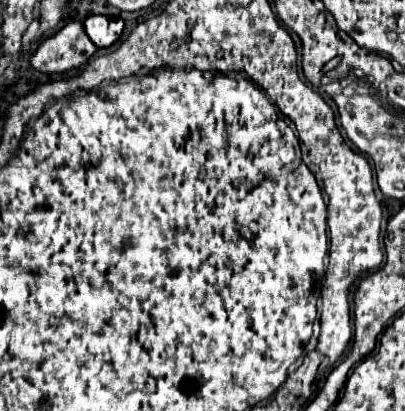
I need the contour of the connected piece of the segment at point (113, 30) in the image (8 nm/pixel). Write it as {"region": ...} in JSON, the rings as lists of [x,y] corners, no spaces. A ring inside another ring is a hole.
{"region":[[[88,16],[82,24],[84,24],[88,38],[98,48],[112,46],[124,30],[124,20],[122,18],[110,18],[110,16]]]}

